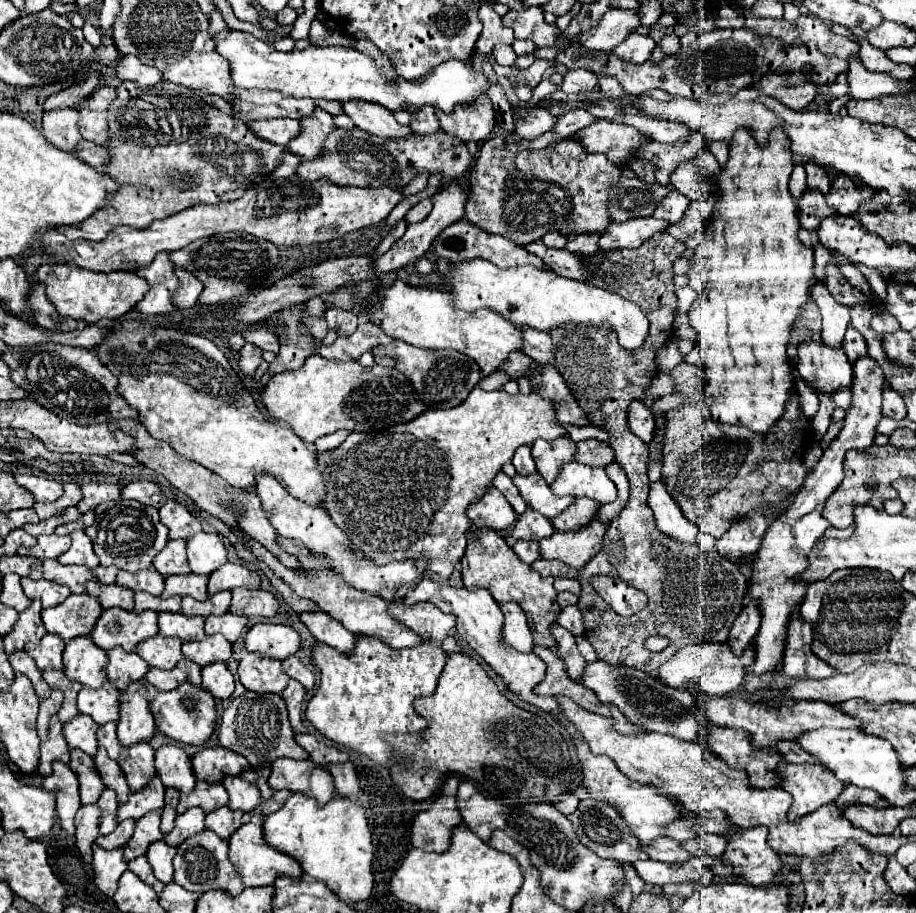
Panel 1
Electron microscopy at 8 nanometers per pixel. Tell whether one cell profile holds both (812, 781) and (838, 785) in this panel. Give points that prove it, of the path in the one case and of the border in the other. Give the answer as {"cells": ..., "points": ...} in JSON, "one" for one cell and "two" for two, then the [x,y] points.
{"cells":"one","points":[[825,796]]}

